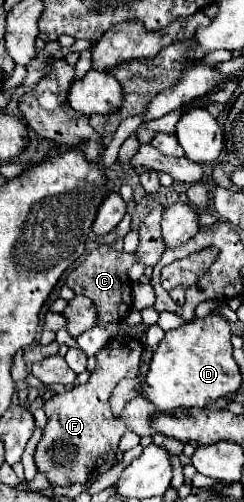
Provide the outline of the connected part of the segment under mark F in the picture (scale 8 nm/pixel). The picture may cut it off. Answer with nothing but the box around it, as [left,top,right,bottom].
[36,337,156,485]

